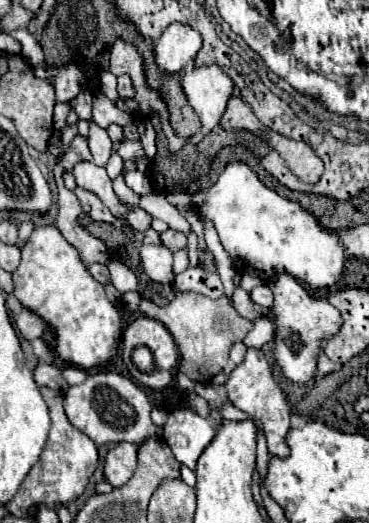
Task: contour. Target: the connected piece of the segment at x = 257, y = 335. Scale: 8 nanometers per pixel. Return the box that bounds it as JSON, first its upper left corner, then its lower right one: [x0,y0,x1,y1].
[243,317,273,347]

